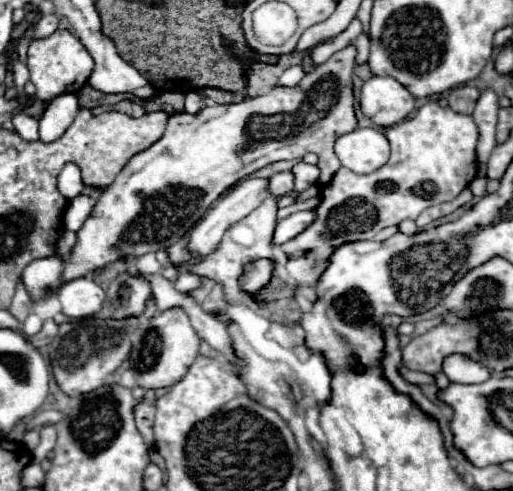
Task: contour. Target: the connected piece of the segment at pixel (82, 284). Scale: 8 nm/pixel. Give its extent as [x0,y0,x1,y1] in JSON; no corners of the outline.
[57,279,105,319]

